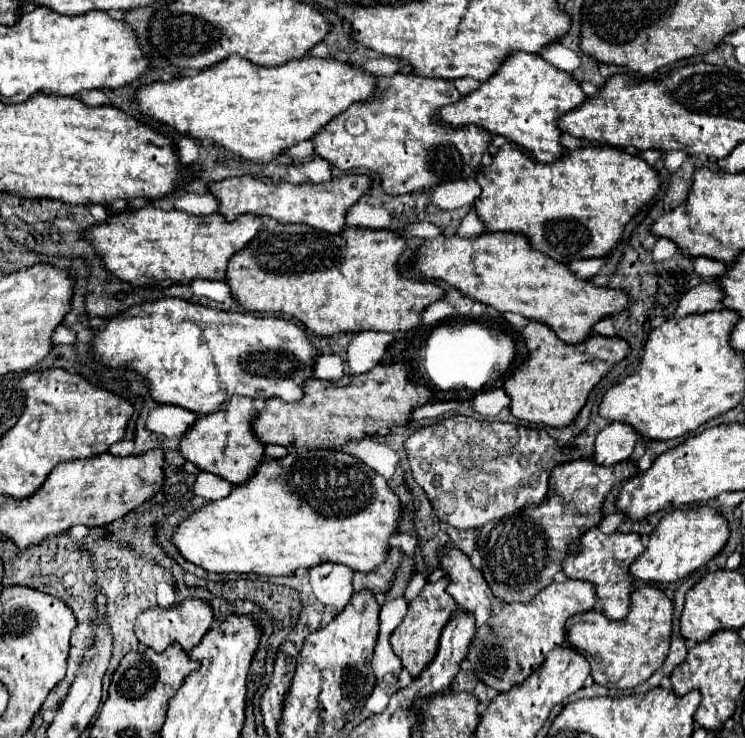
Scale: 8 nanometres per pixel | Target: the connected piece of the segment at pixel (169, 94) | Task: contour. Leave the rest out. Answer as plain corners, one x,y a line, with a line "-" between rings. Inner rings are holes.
230,56
222,64
210,66
192,76
180,76
170,82
154,82
142,86
136,92
136,104
142,114
150,114
154,120
174,128
178,134
196,138
196,140
214,140
216,146
222,146
246,160
268,164
296,142
312,140
334,116
344,112
354,102
366,102
376,90
376,74
370,74
364,68
340,62
334,58
300,58
290,60
282,66
256,66
246,58

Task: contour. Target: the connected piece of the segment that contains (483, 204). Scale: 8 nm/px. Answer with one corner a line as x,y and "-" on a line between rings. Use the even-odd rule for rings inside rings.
508,142
492,158
492,166
478,172
476,182
482,186
482,194
476,198
474,208
478,218
488,226
488,232
520,232
532,242
532,248
546,256
570,264
580,258
602,258
610,254
626,228
626,224
648,204
660,190
660,174
646,164
640,156
632,156
614,146
582,148
564,154
560,160
542,164
526,154
520,146

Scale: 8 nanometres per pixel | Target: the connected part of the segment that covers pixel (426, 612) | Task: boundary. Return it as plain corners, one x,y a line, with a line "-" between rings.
442,576
438,582
426,584
422,588
422,592
410,602
408,614
404,616
404,620
400,622
400,626
390,636
390,644
392,644
394,654
402,660
402,666
414,678
434,660
434,654
436,654
436,648
438,648
438,640
440,640
440,634
442,634
442,628
448,624
448,620
458,610
458,604
446,592
446,586
448,584
450,584
450,578
448,576

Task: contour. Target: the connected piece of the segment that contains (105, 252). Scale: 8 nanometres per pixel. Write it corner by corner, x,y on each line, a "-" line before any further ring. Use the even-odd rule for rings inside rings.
152,204
144,208
132,208
132,214
116,214
112,216
106,224
98,224
92,230
86,232
86,238
94,244
96,252
104,260
106,268
134,284
134,286
156,286
164,280
172,280
174,284
188,284
192,280
226,280
226,266
230,258
242,250
242,246
248,246
254,236
264,230
264,224
258,216
252,214
242,214
236,220
228,222
220,214
210,214
210,216
194,216
186,214
180,210
162,210

